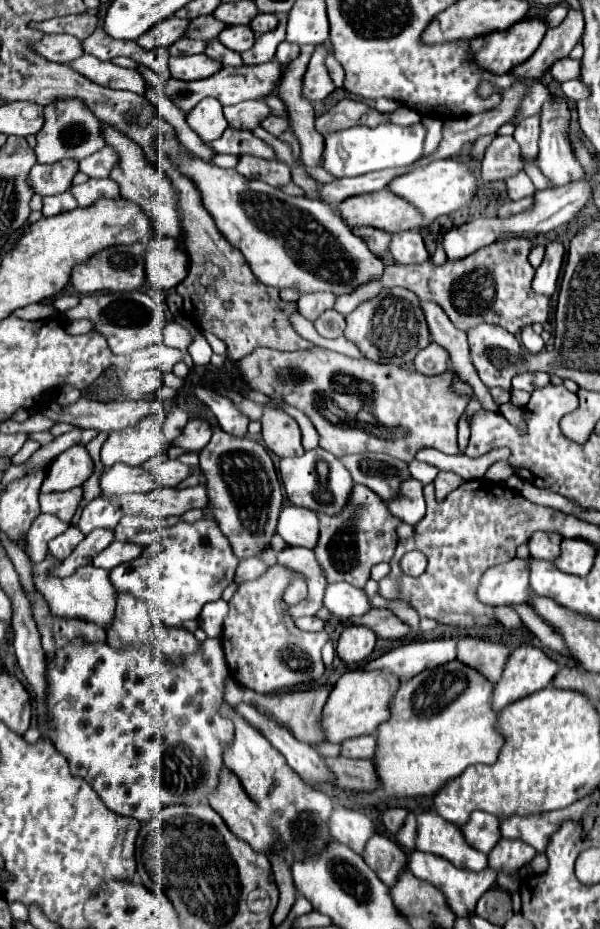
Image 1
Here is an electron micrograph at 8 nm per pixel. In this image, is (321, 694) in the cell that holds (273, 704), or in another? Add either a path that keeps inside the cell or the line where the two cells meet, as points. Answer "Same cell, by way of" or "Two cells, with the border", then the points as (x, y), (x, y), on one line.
Same cell, by way of (297, 701)

